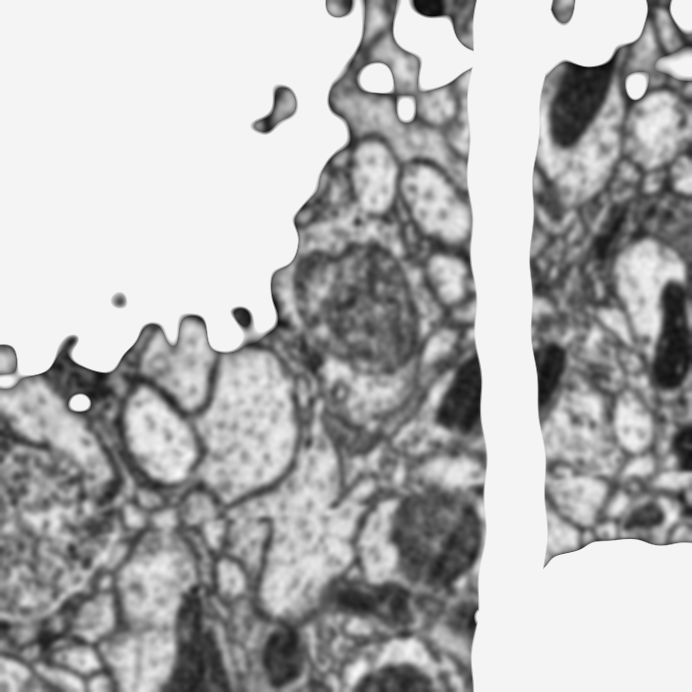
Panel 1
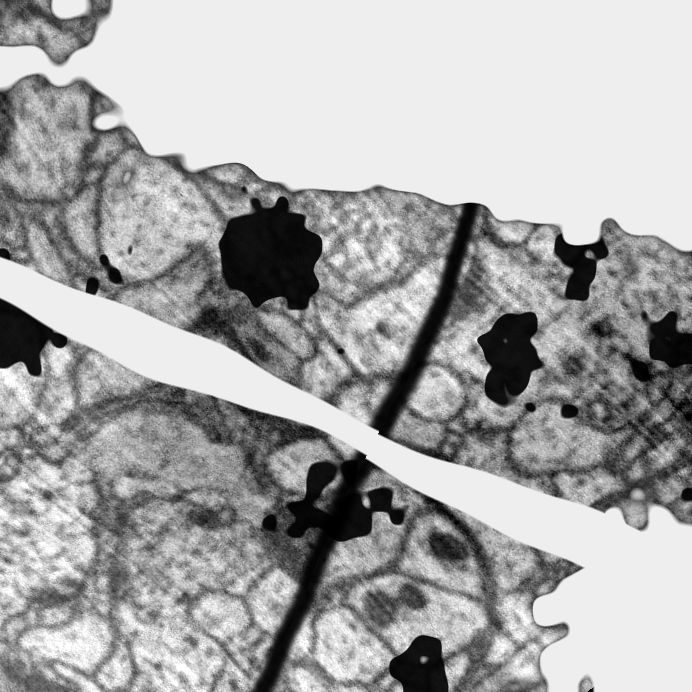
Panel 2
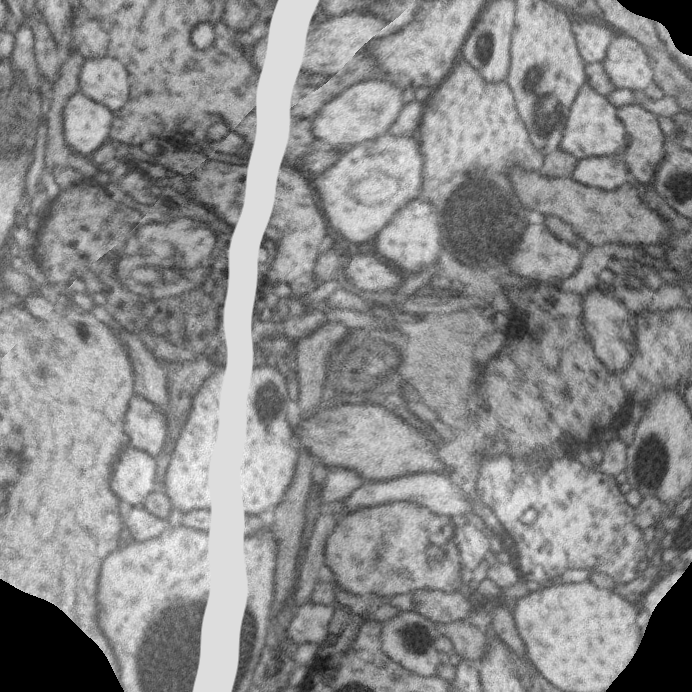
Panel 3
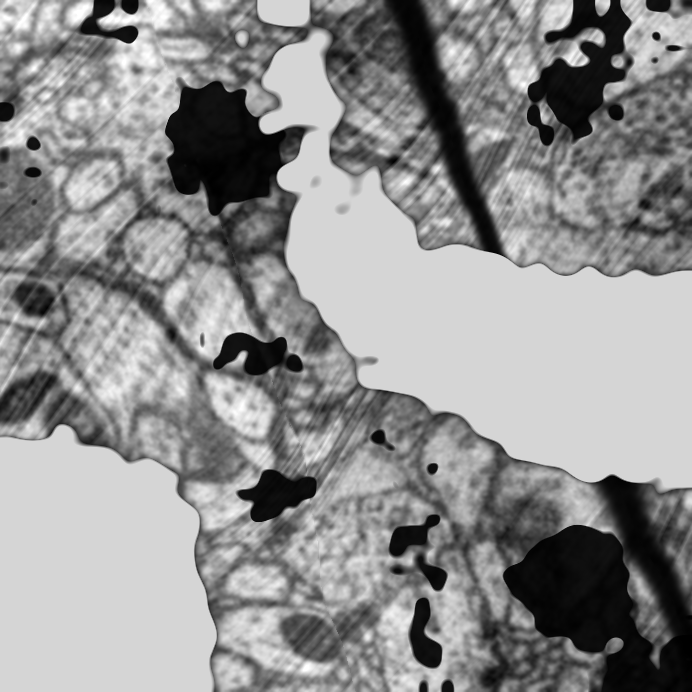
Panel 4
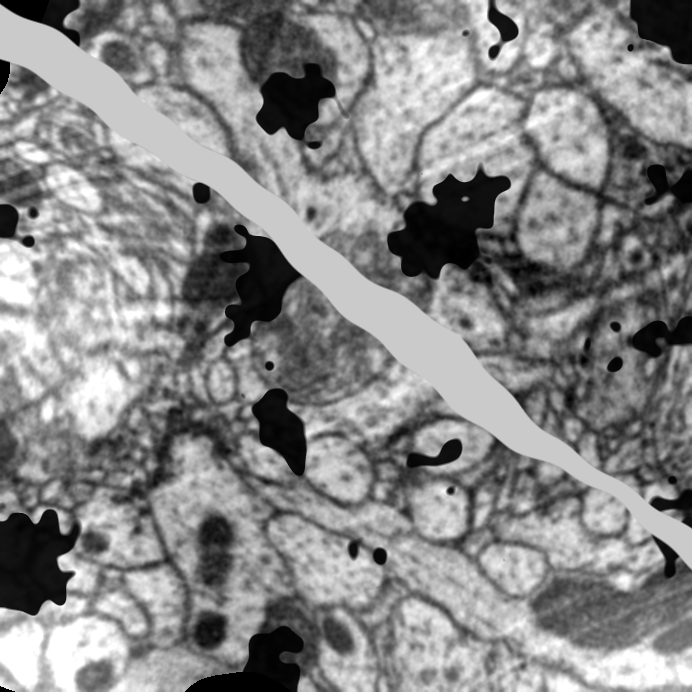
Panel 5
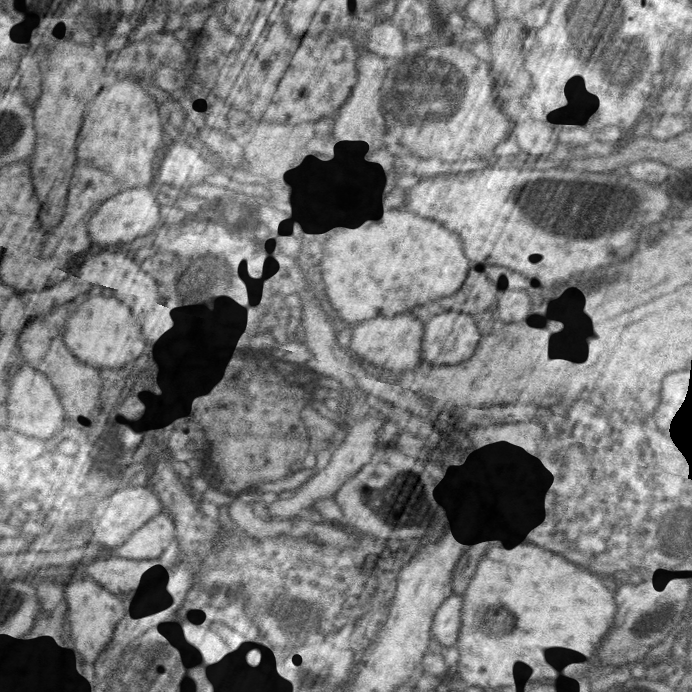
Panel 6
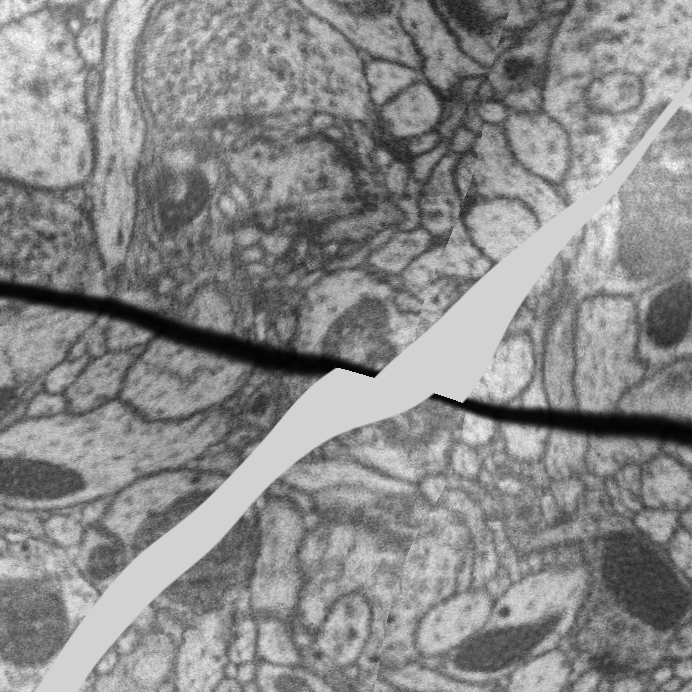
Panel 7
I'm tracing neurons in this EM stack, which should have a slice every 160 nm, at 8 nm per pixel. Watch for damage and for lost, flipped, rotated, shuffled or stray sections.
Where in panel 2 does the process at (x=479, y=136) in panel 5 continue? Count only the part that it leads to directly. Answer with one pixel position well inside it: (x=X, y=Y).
(x=155, y=218)

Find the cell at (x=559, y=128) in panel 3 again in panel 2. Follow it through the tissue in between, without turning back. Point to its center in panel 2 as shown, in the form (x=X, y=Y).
(x=421, y=625)

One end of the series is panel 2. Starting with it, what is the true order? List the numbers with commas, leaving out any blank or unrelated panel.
2, 3, 4, 6, 7, 1, 5

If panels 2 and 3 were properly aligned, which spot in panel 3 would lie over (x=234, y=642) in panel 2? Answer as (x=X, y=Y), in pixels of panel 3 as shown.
(x=627, y=287)

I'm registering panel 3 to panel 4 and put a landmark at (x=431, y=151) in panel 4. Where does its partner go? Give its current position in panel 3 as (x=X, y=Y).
(x=18, y=245)

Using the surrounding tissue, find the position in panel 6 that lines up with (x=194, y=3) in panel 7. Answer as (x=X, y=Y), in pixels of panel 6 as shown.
(x=331, y=643)

